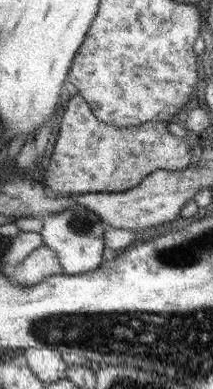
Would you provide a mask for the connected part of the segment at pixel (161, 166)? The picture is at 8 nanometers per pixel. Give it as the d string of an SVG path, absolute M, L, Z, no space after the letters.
M73 95L61 116L43 184L55 194L117 193L139 185L151 172L182 172L191 162L189 146L169 133L168 121L141 122L135 126L109 126L93 116L83 97Z

